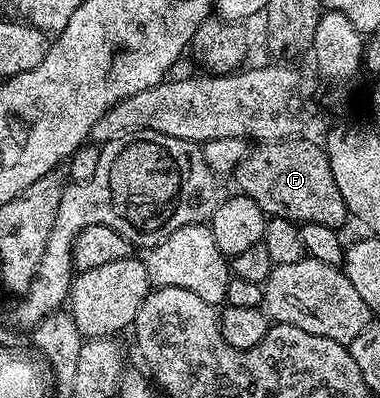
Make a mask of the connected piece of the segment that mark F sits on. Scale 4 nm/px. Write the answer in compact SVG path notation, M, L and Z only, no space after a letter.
M303 138L268 140L258 142L247 151L246 157L235 166L232 180L238 183L237 191L252 198L267 217L279 216L299 225L315 224L341 229L348 220L344 198L340 198L340 186L332 178L332 166L321 143L313 144Z

